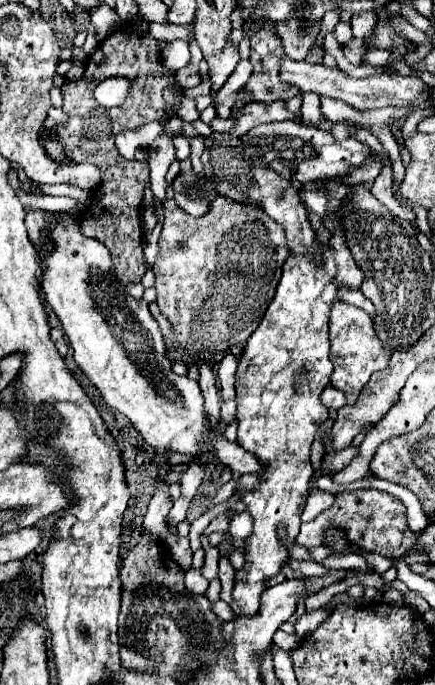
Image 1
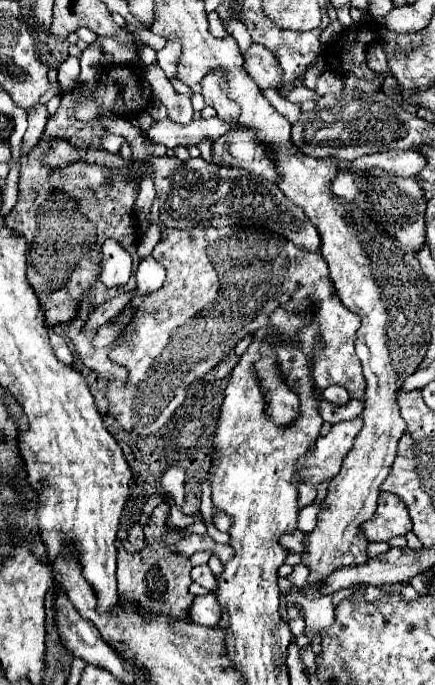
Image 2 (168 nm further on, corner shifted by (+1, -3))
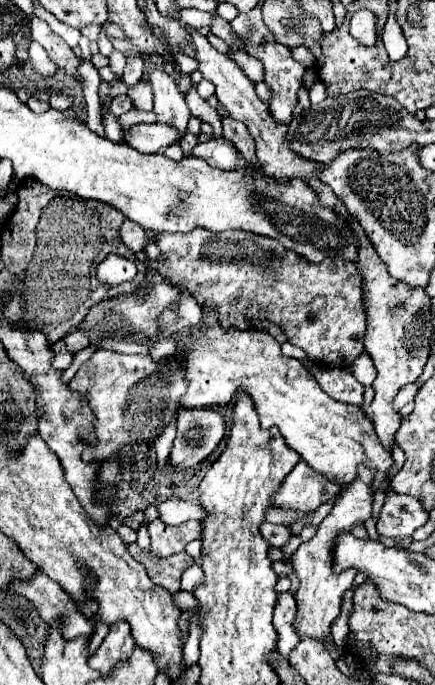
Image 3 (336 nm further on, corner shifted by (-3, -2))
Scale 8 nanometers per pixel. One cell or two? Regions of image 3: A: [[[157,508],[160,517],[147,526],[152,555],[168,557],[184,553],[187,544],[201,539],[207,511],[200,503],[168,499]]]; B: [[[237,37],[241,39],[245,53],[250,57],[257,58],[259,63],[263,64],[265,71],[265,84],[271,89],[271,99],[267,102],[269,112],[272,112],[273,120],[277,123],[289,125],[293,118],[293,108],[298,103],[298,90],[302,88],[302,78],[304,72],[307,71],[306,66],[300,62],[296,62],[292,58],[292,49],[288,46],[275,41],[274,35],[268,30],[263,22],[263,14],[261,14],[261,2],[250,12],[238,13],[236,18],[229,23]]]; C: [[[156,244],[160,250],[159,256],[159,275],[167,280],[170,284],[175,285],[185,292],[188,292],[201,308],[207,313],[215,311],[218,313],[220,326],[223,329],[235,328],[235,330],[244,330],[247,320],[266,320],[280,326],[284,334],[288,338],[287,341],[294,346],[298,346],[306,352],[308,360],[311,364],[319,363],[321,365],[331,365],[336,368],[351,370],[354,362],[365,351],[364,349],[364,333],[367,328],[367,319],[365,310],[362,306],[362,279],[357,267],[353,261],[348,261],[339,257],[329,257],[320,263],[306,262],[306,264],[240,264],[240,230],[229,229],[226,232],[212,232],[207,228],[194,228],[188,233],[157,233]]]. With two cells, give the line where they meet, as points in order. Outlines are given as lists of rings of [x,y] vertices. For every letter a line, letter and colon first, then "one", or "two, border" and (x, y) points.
A: two, border (159, 518), (170, 524), (179, 524), (190, 519), (202, 521)
B: one
C: one

